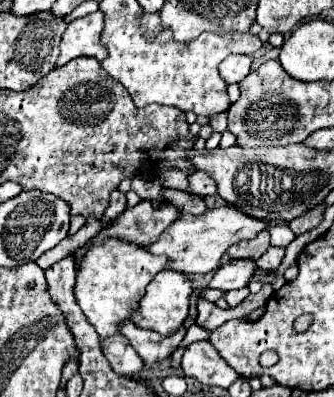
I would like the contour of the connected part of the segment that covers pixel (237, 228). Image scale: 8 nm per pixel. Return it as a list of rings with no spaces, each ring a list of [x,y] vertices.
[[[215,206],[213,210],[207,210],[203,216],[179,214],[179,218],[173,224],[169,224],[153,244],[145,246],[145,250],[151,254],[167,256],[167,268],[175,272],[207,274],[219,266],[223,252],[231,244],[239,240],[249,240],[265,228],[269,228],[265,220],[253,220],[251,216],[245,216],[243,212],[237,212],[237,208],[233,206]]]

